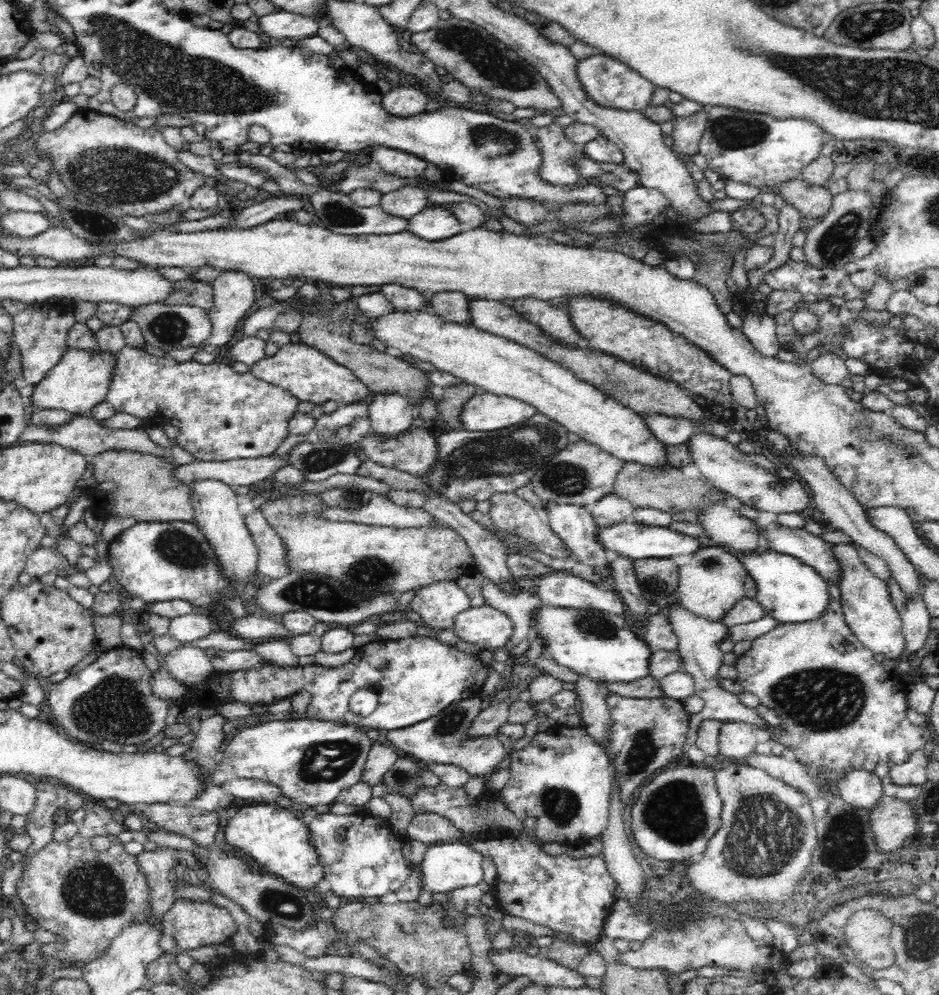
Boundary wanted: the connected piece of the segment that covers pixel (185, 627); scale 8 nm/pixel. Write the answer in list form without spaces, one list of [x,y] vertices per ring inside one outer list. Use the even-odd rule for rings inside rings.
[[[202,611],[170,619],[168,634],[180,642],[192,642],[212,633],[212,621]]]

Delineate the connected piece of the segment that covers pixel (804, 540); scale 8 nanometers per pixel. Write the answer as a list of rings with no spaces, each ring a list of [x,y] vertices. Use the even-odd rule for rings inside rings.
[[[777,523],[765,528],[769,546],[776,552],[795,556],[804,564],[815,568],[826,580],[838,585],[842,578],[842,565],[832,551],[833,544],[803,528],[793,530]]]

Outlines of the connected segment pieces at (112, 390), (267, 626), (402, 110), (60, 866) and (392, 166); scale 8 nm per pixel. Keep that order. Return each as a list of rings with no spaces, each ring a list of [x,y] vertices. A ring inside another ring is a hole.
[[[128,345],[116,356],[114,376],[106,394],[106,401],[116,412],[132,414],[140,419],[152,417],[164,423],[169,418],[177,418],[181,421],[178,444],[198,461],[232,461],[271,456],[289,435],[288,424],[300,403],[288,389],[258,379],[252,372],[236,374],[232,370],[232,364],[201,364],[194,359],[177,362],[168,355],[154,356],[144,349]]]
[[[252,612],[243,618],[232,620],[232,629],[236,631],[236,636],[239,638],[253,642],[274,638],[289,641],[295,636],[282,623],[270,618],[262,618]]]
[[[393,83],[390,91],[381,96],[382,107],[389,114],[410,117],[426,110],[429,94],[412,86],[397,86]]]
[[[90,801],[85,806],[85,817],[78,828],[78,832],[67,841],[50,841],[41,849],[32,853],[23,866],[18,879],[17,895],[24,904],[26,913],[37,922],[37,926],[51,930],[56,935],[56,941],[41,946],[41,952],[50,957],[76,963],[83,961],[88,964],[97,957],[102,956],[112,940],[120,935],[121,928],[136,920],[136,916],[144,916],[144,910],[148,908],[147,880],[137,867],[137,858],[130,858],[124,854],[122,843],[114,839],[111,846],[104,851],[96,851],[92,848],[92,838],[95,836],[110,836],[106,831],[106,824],[112,819],[112,809],[103,804]],[[116,866],[122,866],[122,874],[116,874]]]
[[[373,147],[371,158],[380,164],[385,173],[402,178],[420,177],[429,166],[422,157],[388,147]]]

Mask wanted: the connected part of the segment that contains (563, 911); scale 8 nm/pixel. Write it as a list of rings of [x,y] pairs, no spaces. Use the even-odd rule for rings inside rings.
[[[472,834],[470,846],[482,856],[494,859],[497,876],[493,896],[500,914],[511,914],[548,926],[563,932],[573,943],[580,941],[584,946],[600,940],[602,926],[618,891],[602,853],[581,858],[574,858],[570,853],[552,856],[543,846],[532,843],[523,834],[500,840],[484,840],[478,834]]]

